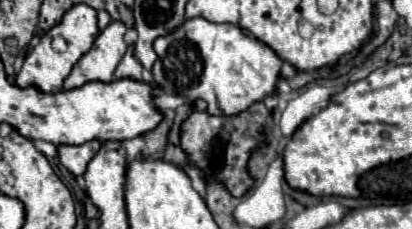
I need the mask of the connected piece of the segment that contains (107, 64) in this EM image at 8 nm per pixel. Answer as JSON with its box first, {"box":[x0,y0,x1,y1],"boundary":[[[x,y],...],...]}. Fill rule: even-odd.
{"box":[64,21,126,91],"boundary":[[[120,21],[110,23],[94,41],[92,49],[74,65],[72,73],[64,81],[64,91],[80,87],[88,81],[110,81],[116,65],[126,53],[124,25]]]}

